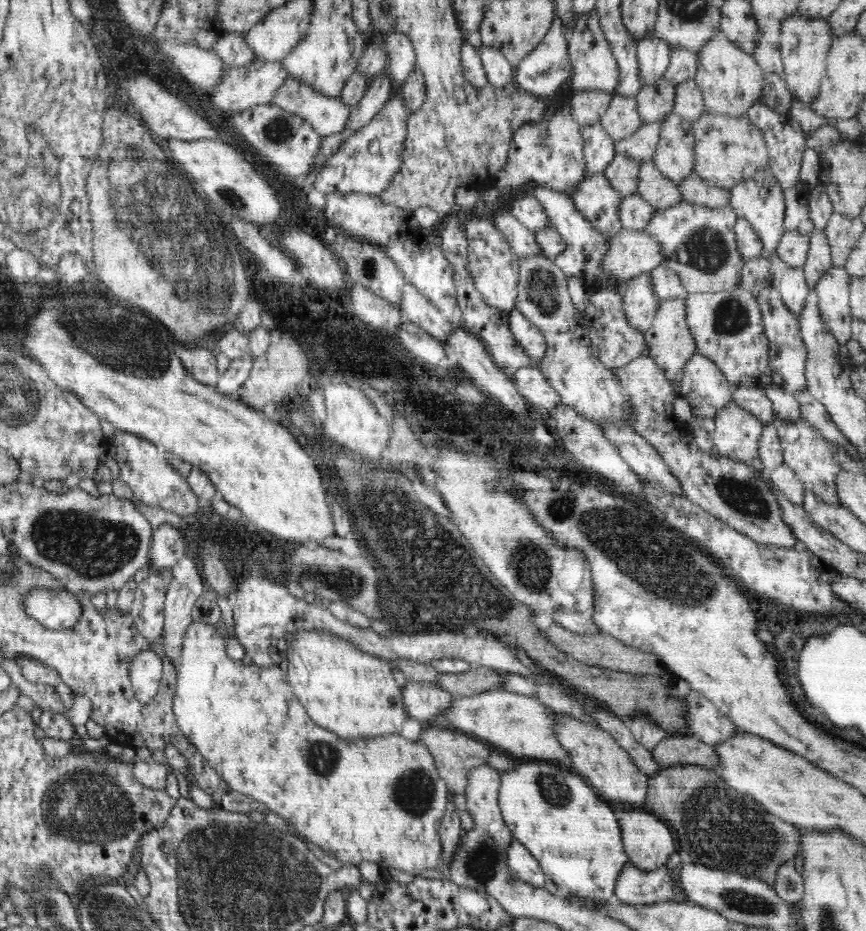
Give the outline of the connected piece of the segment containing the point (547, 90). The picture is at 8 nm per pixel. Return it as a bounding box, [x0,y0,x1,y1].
[514,16,571,99]

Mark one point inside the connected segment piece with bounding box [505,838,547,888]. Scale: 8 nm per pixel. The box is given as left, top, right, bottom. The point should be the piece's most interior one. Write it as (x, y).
(521, 863)

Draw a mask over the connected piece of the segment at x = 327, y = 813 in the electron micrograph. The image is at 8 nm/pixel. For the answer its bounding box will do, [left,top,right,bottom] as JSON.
[174,622,449,875]

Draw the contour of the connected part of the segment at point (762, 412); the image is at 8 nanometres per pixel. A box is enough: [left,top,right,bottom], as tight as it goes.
[731,386,776,424]

